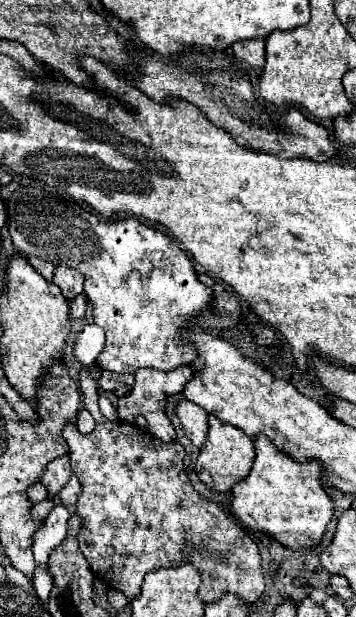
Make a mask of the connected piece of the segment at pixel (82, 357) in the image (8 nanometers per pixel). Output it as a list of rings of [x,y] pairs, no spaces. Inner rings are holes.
[[[88,324],[80,332],[76,332],[74,358],[82,366],[92,366],[102,348],[104,348],[104,330],[100,326]]]

